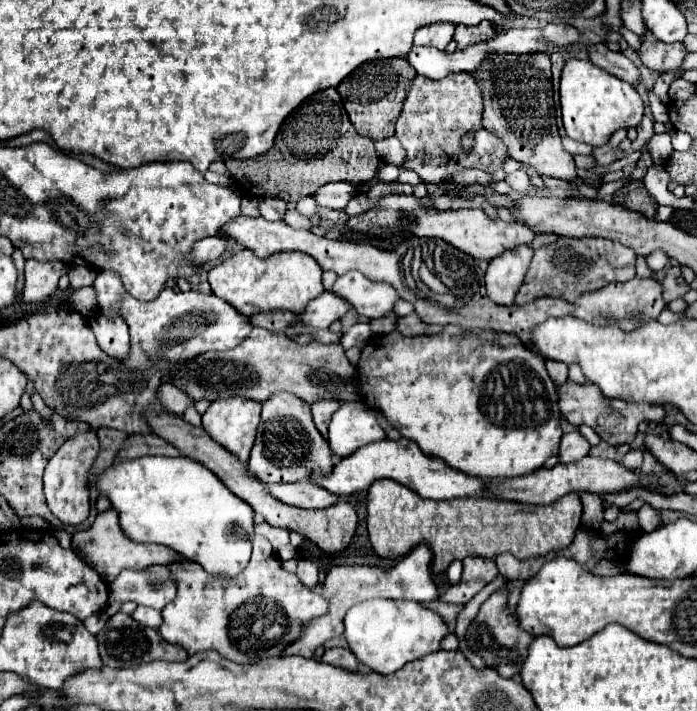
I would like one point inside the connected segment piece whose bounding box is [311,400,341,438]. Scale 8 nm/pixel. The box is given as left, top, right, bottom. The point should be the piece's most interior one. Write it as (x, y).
(322, 411)

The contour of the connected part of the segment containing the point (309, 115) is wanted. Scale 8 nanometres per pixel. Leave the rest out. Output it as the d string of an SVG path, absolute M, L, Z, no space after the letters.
M327 88L315 92L297 110L293 110L275 138L275 146L265 154L251 160L225 162L227 170L239 182L243 192L251 198L281 198L285 202L297 202L303 196L313 194L327 182L351 182L361 184L373 180L379 168L379 156L373 140L361 138L345 108L339 92Z

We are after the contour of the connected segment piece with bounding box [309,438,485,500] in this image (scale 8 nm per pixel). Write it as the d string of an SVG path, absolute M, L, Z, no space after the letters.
M401 438L397 442L393 440L381 440L367 444L353 452L349 458L341 458L329 474L321 476L319 470L313 470L313 476L309 476L311 482L319 484L321 488L341 496L341 494L355 494L367 490L375 480L379 478L393 478L395 482L401 482L403 486L411 488L419 496L431 498L431 500L451 500L459 496L485 496L485 482L481 478L473 478L467 474L461 474L459 470L449 468L443 460L425 456L419 446L407 438Z

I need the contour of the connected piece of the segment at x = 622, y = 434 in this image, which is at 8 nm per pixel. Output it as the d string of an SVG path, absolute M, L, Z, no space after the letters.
M567 380L563 386L557 388L557 394L559 394L559 410L571 424L591 426L601 436L601 440L605 440L611 446L631 442L637 434L639 422L643 420L661 422L665 418L665 410L659 404L629 404L623 400L609 400L603 396L601 390L597 390L595 384L577 384Z

